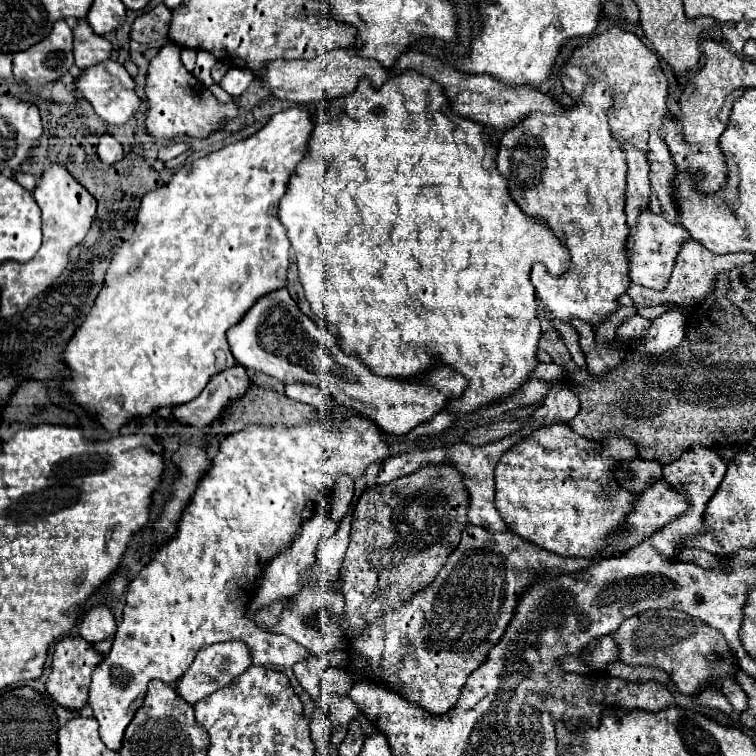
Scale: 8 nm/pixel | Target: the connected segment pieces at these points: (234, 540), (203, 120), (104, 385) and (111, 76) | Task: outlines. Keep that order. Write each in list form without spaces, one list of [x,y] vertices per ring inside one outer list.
[[[338,415],[296,427],[248,425],[222,441],[218,455],[212,459],[214,467],[202,479],[192,503],[184,511],[178,535],[160,547],[154,559],[128,585],[124,619],[116,631],[112,651],[92,673],[88,703],[94,709],[94,717],[98,717],[100,737],[108,749],[122,749],[124,731],[146,697],[148,681],[162,679],[164,683],[174,683],[188,671],[196,653],[204,645],[240,639],[248,643],[254,665],[292,667],[294,663],[308,659],[310,651],[294,639],[266,633],[246,619],[246,605],[256,591],[262,565],[276,553],[290,547],[300,533],[302,523],[318,513],[318,497],[328,495],[330,505],[332,487],[340,475],[356,479],[370,463],[382,463],[390,455],[388,445],[382,441],[380,429],[374,427],[370,419],[352,415],[350,419],[336,423],[336,417]]]
[[[166,43],[158,55],[150,61],[146,73],[146,133],[156,139],[174,139],[178,135],[190,135],[206,139],[210,133],[220,129],[222,121],[230,121],[238,115],[238,105],[234,101],[220,103],[180,61],[180,47]]]
[[[308,109],[280,111],[252,137],[208,153],[190,169],[184,165],[170,183],[140,199],[134,235],[116,251],[94,307],[62,351],[62,363],[72,371],[62,391],[106,431],[112,433],[132,419],[144,419],[160,407],[176,407],[196,399],[214,375],[236,365],[226,331],[244,317],[260,295],[286,283],[290,241],[278,219],[278,203],[290,175],[306,155],[312,127],[314,119]]]
[[[106,59],[94,67],[86,67],[86,69],[80,69],[80,73],[74,77],[76,79],[76,91],[90,101],[90,105],[94,107],[94,111],[106,121],[106,123],[116,123],[116,125],[122,125],[126,121],[130,121],[130,117],[134,117],[136,109],[140,107],[140,99],[136,97],[134,93],[134,81],[132,77],[126,73],[126,69],[112,61],[112,59]]]

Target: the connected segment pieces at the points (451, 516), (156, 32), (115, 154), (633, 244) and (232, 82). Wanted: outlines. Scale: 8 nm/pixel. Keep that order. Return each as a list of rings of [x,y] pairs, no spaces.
[[[448,461],[440,465],[428,465],[412,475],[400,477],[384,487],[370,487],[362,493],[350,531],[350,545],[340,567],[342,593],[346,597],[344,613],[348,619],[348,635],[360,635],[370,623],[384,617],[388,609],[398,609],[406,605],[412,595],[426,589],[440,569],[444,567],[448,555],[458,547],[460,533],[468,525],[468,505],[470,497],[466,485],[462,483],[462,473]]]
[[[156,5],[154,9],[140,15],[130,29],[130,39],[138,43],[154,43],[168,37],[172,11],[166,5]]]
[[[102,135],[100,141],[98,141],[98,157],[102,163],[106,165],[114,165],[118,161],[124,159],[124,151],[122,151],[122,145],[112,137],[112,135]]]
[[[648,207],[640,211],[634,229],[630,229],[628,239],[626,239],[626,257],[628,257],[628,275],[630,281],[640,285],[646,285],[648,289],[666,289],[668,279],[672,275],[672,267],[676,263],[676,257],[682,249],[682,245],[690,239],[688,231],[684,231],[684,227],[674,225],[670,221],[666,221],[664,217],[652,213]]]
[[[230,67],[228,73],[222,77],[222,81],[218,83],[228,95],[238,97],[246,91],[246,87],[252,83],[254,75],[250,69],[240,69],[240,67]]]

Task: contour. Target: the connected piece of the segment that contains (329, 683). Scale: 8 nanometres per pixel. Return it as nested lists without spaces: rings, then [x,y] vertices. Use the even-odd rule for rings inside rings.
[[[328,667],[322,673],[320,685],[326,693],[336,693],[336,695],[348,695],[348,691],[352,689],[352,681],[348,679],[348,675],[342,669],[332,669],[332,667]]]

